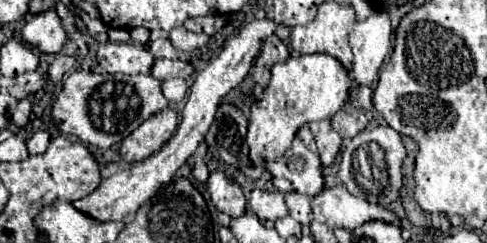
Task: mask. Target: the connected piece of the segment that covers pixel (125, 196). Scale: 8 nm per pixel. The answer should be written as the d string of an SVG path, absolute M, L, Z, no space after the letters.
M271 19L253 21L253 23L245 25L237 37L229 39L225 43L223 51L215 59L211 59L201 73L197 73L197 79L191 87L185 109L181 111L179 127L169 141L157 153L143 159L141 163L133 163L131 167L107 177L91 195L73 201L73 207L77 207L77 211L89 215L91 219L97 219L99 223L129 221L129 217L133 217L135 211L159 191L159 187L167 185L171 181L171 177L175 175L175 171L195 153L195 149L199 147L199 143L203 141L205 133L209 131L209 127L213 123L213 117L215 117L215 111L217 111L221 99L247 77L255 57L261 51L263 41L275 33L275 27L277 25Z

